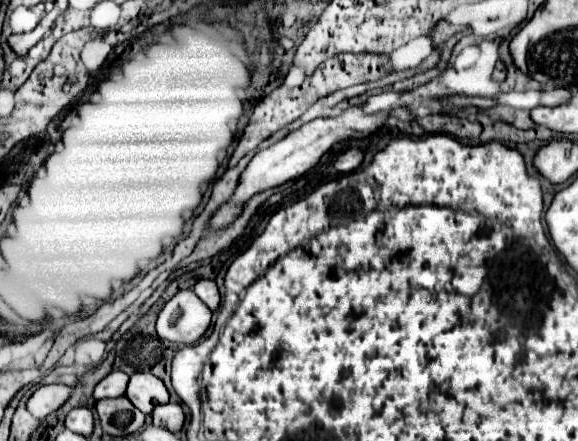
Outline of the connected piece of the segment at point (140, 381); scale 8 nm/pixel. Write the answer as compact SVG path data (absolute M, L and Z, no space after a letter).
M133 374L127 388L127 398L145 414L151 414L155 406L169 402L165 384L153 374Z

